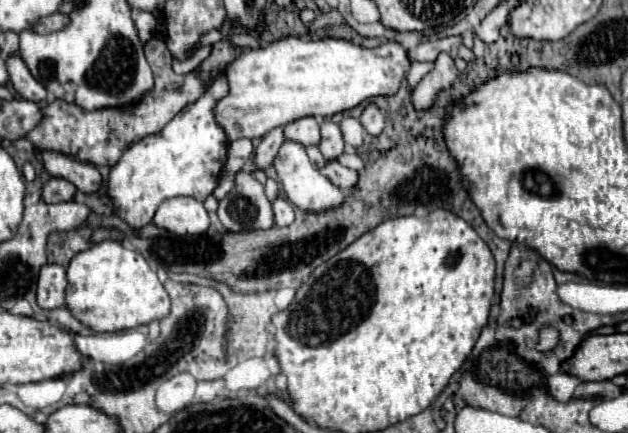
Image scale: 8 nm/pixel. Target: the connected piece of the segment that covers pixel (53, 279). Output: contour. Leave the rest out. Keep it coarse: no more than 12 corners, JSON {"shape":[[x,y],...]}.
{"shape":[[45,265],[39,273],[41,309],[65,305],[67,275],[63,265]]}

